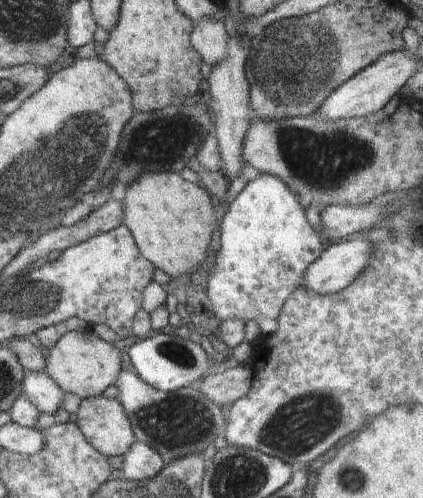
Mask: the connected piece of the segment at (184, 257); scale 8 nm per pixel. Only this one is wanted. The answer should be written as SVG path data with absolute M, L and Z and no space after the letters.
M148 172L134 184L126 186L121 194L124 206L122 225L132 234L140 254L155 268L171 278L181 278L188 272L200 268L218 220L212 210L214 196L200 183L185 180L178 172Z

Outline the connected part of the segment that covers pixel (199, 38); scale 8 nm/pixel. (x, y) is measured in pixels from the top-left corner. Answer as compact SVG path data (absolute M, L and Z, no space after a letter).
M204 18L194 24L190 34L190 44L200 54L203 62L211 68L220 66L226 60L228 35L222 22L214 18Z

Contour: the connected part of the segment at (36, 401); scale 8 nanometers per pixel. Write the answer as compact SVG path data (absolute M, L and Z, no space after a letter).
M43 371L24 372L21 394L42 414L54 414L61 409L65 392Z

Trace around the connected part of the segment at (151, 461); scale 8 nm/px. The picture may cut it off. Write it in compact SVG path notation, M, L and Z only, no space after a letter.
M136 440L124 455L122 472L117 473L115 476L138 482L138 480L152 478L164 467L164 460L156 450L152 450L148 443L144 444L142 441Z

